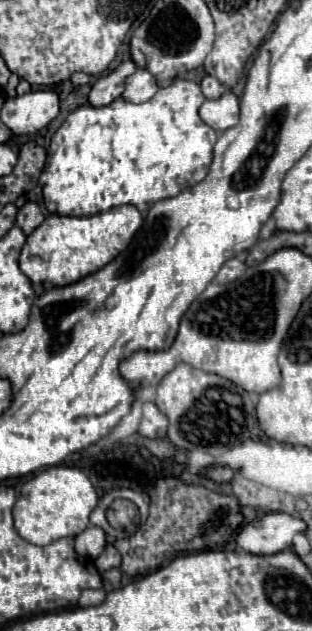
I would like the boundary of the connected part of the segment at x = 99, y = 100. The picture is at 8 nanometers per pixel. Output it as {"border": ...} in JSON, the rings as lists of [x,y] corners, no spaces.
{"border":[[[125,61],[125,63],[121,63],[115,71],[111,71],[109,75],[99,77],[99,79],[93,83],[91,91],[89,91],[89,97],[87,97],[89,105],[91,105],[91,107],[105,107],[105,105],[109,105],[111,101],[119,99],[121,93],[123,93],[123,89],[125,89],[125,79],[127,79],[131,73],[135,73],[135,71],[137,71],[135,63],[133,63],[133,61]]]}

